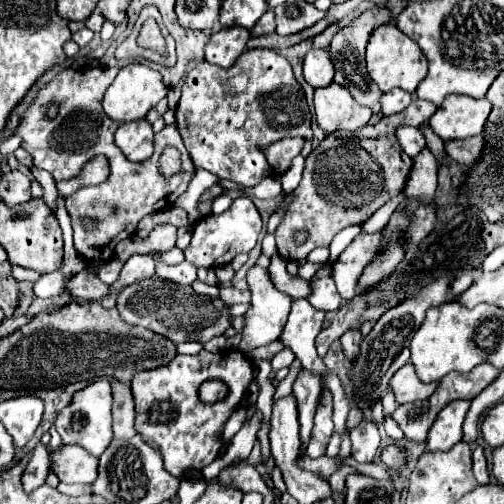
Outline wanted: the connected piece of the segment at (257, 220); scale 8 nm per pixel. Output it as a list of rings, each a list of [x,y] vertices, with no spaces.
[[[239,196],[233,200],[231,208],[219,216],[205,216],[193,228],[193,238],[185,250],[185,260],[197,268],[219,268],[229,264],[237,254],[253,250],[261,232],[261,216],[249,196]]]

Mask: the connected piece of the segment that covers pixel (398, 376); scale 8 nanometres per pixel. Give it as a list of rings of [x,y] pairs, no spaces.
[[[407,362],[401,370],[395,372],[395,376],[391,378],[391,388],[393,394],[397,398],[399,404],[405,402],[417,402],[417,400],[425,400],[427,396],[433,394],[433,390],[439,386],[439,382],[431,382],[431,384],[423,384],[417,374],[415,374],[415,366],[411,362]]]

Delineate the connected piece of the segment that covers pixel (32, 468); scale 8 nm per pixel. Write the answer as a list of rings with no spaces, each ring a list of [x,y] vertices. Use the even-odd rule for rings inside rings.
[[[37,444],[33,454],[31,454],[31,460],[23,472],[23,488],[25,492],[33,492],[35,488],[39,488],[41,484],[45,484],[45,478],[47,478],[47,472],[49,472],[49,466],[51,466],[51,458],[49,458],[49,450],[45,444]]]

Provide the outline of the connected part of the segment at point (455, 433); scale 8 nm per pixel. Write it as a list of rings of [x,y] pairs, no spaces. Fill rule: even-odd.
[[[455,400],[437,414],[427,438],[427,450],[449,450],[463,438],[463,422],[469,406],[469,400]]]

